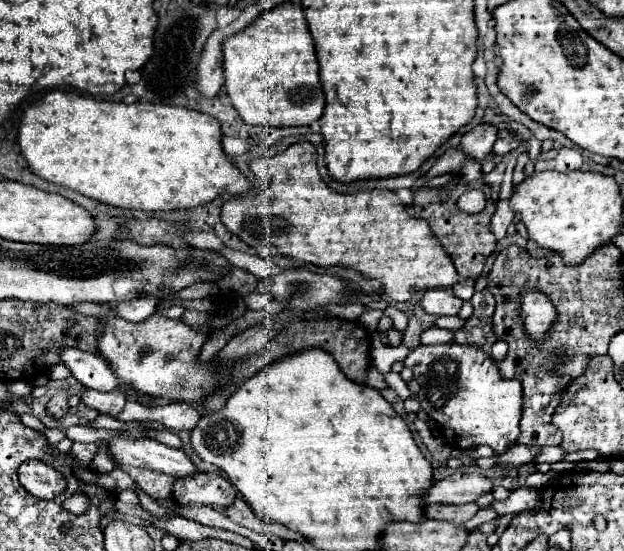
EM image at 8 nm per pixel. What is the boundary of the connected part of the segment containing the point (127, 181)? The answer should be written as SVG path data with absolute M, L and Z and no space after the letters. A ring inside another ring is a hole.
M50 91L40 103L34 103L24 111L18 145L22 157L28 159L30 169L38 177L112 207L142 211L192 209L214 201L224 189L230 195L242 195L252 189L252 183L224 153L222 131L216 119L176 105L126 105L82 97L74 91Z

